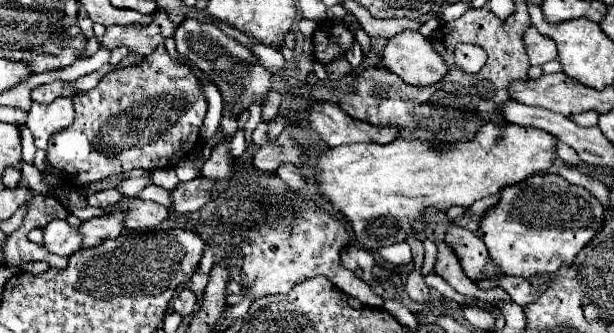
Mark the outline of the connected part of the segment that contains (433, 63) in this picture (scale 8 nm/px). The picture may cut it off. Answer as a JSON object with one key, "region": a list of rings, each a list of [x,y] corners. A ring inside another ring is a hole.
{"region":[[[404,29],[386,41],[378,65],[400,75],[408,85],[432,85],[448,73],[428,39],[412,29]]]}

